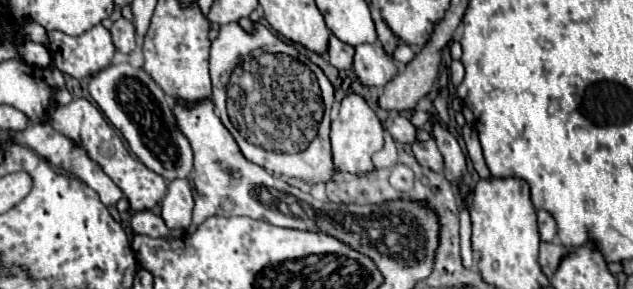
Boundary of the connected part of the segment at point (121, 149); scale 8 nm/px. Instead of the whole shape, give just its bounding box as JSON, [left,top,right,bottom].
[50,98,166,212]

